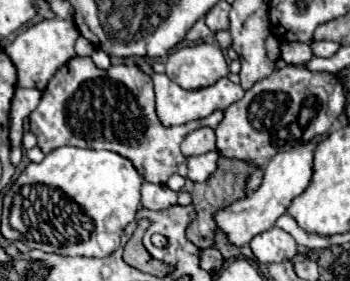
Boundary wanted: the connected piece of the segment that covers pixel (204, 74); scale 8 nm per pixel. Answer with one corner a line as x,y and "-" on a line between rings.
197,43
173,51
167,59
167,77
187,91
215,85
229,67
217,45

